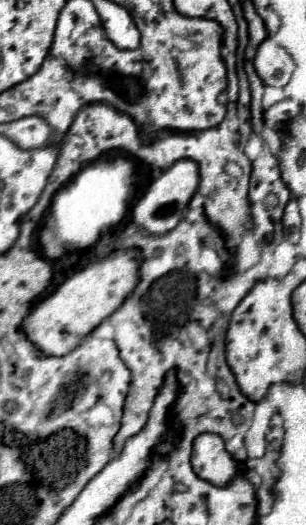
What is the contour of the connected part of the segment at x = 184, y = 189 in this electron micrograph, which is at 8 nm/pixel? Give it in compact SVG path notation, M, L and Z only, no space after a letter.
M179 160L169 170L161 172L161 176L147 188L147 192L141 196L141 200L133 208L133 224L143 228L151 236L163 236L169 230L177 226L181 220L183 208L189 204L191 196L195 194L199 184L199 172L197 164L191 160Z

